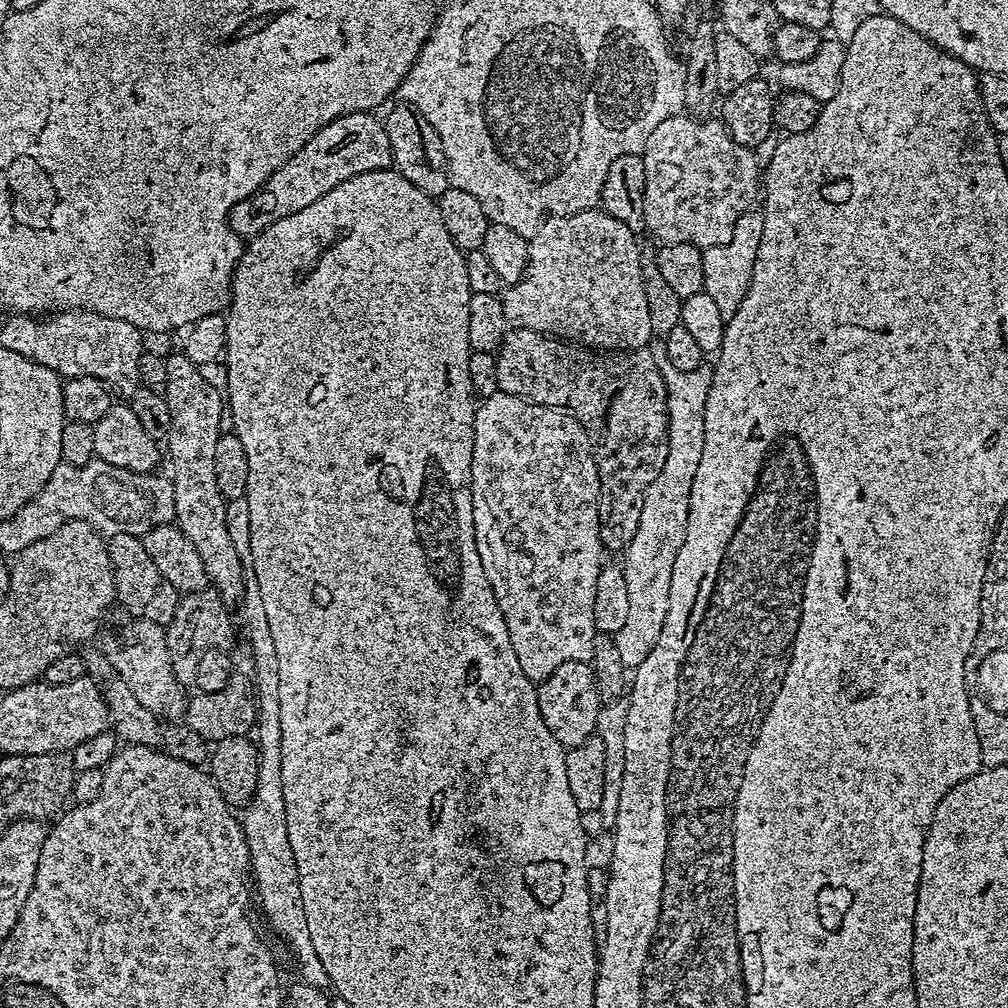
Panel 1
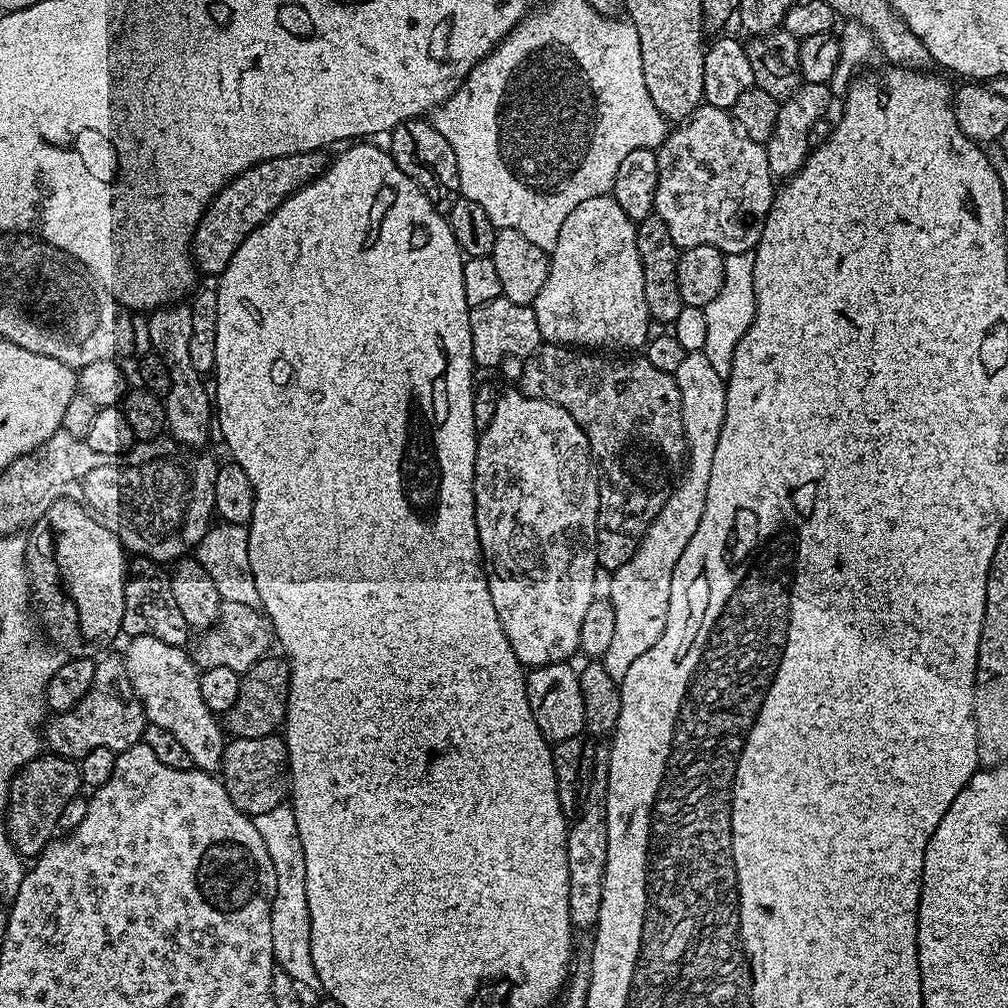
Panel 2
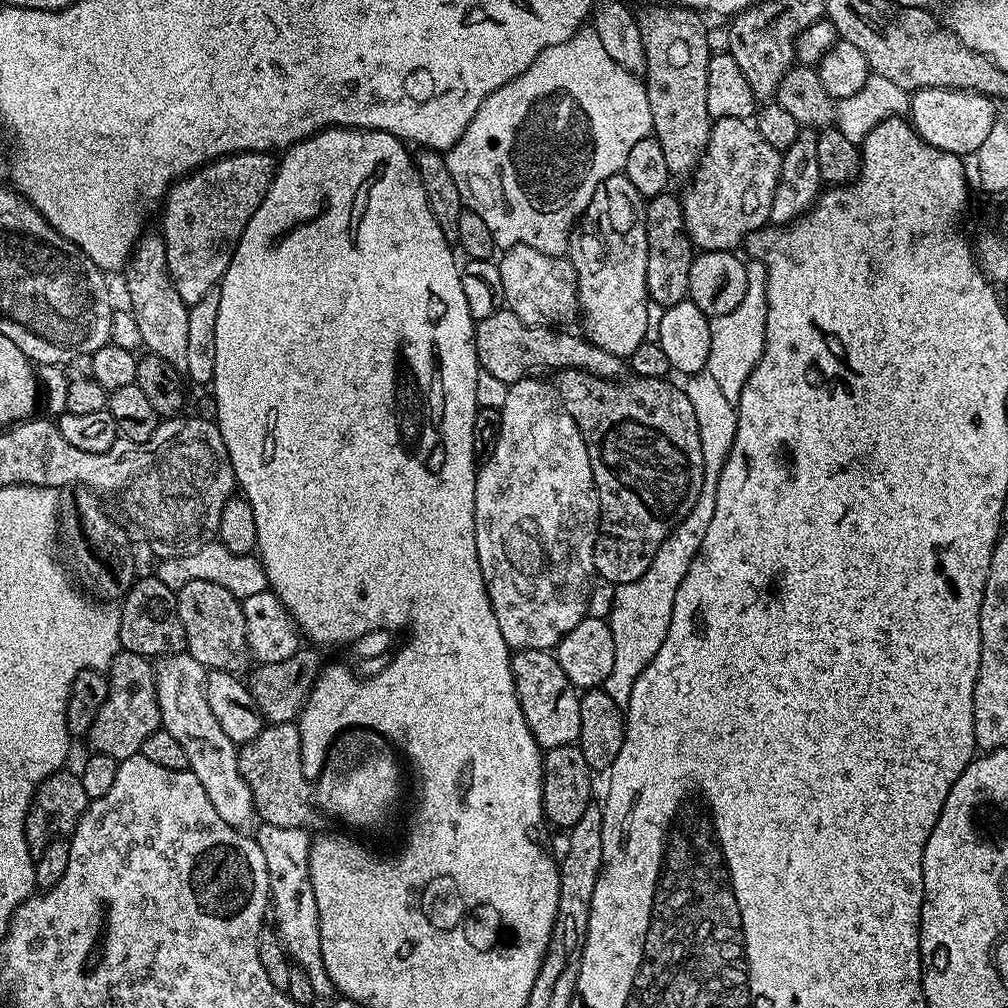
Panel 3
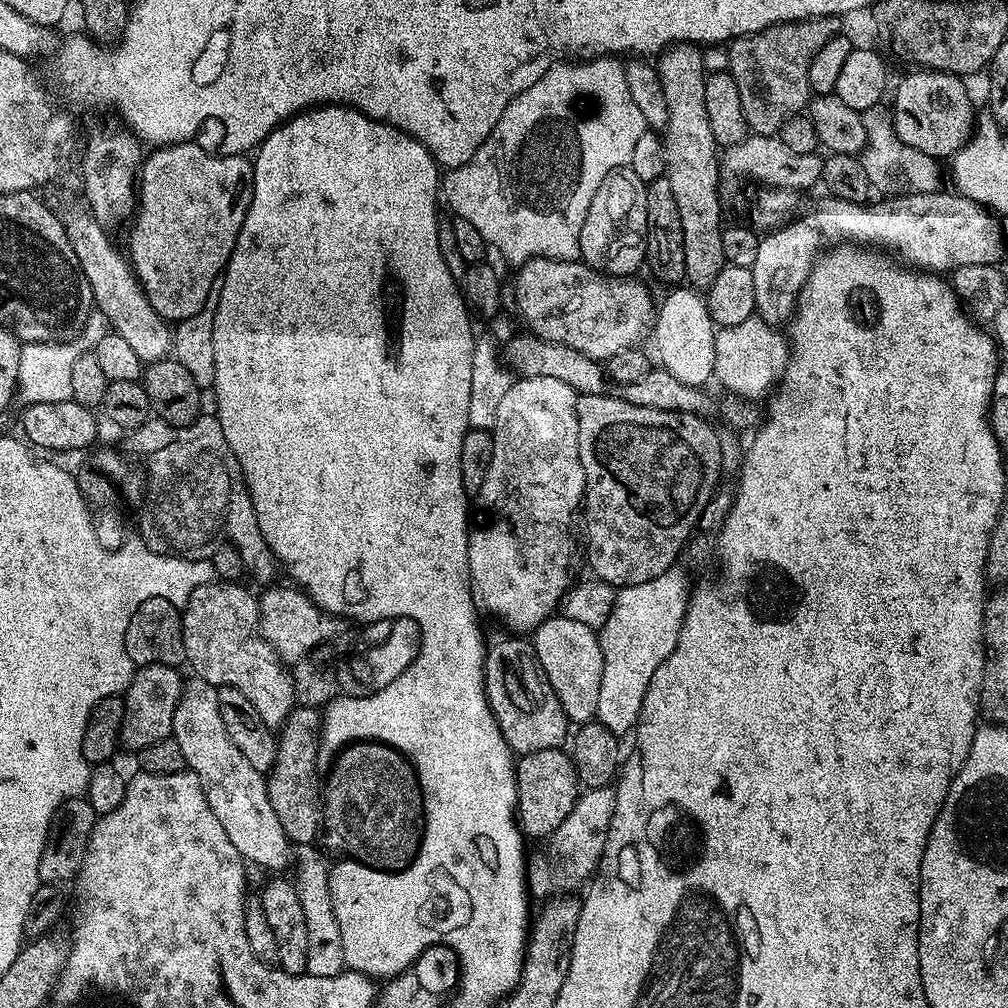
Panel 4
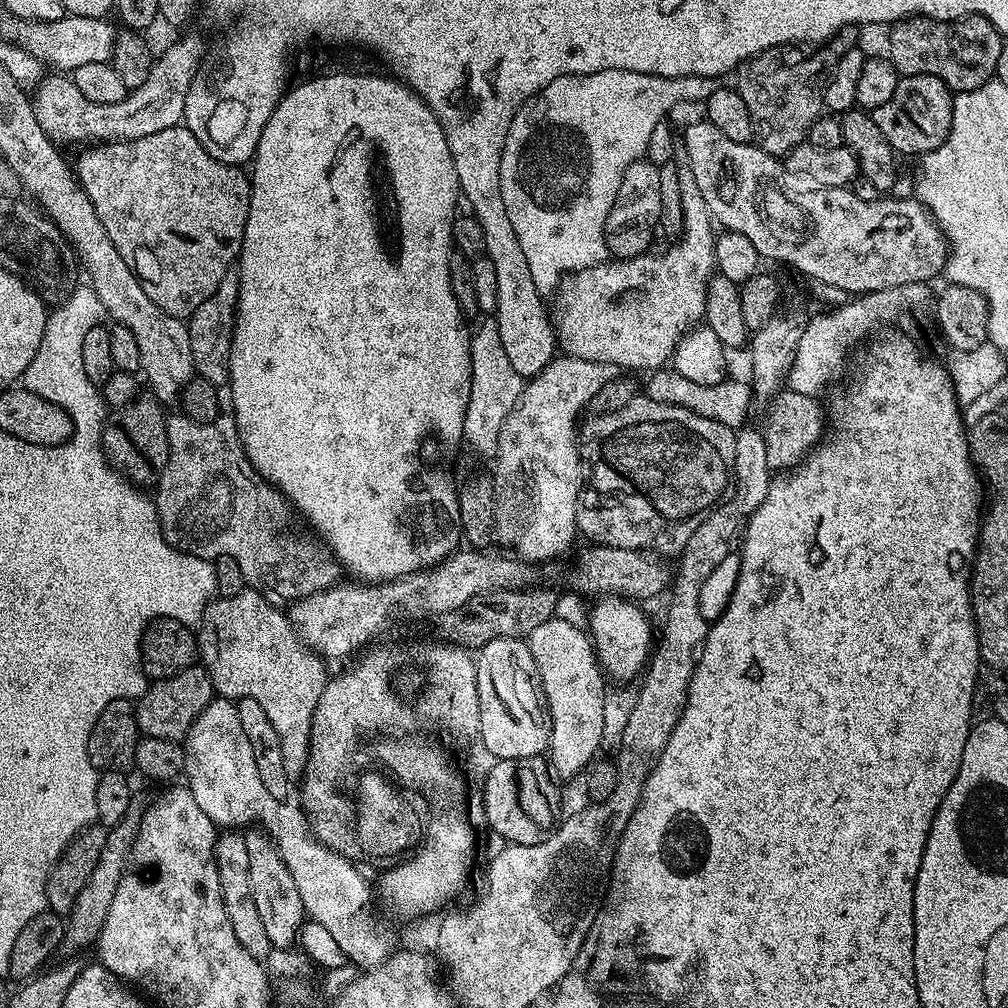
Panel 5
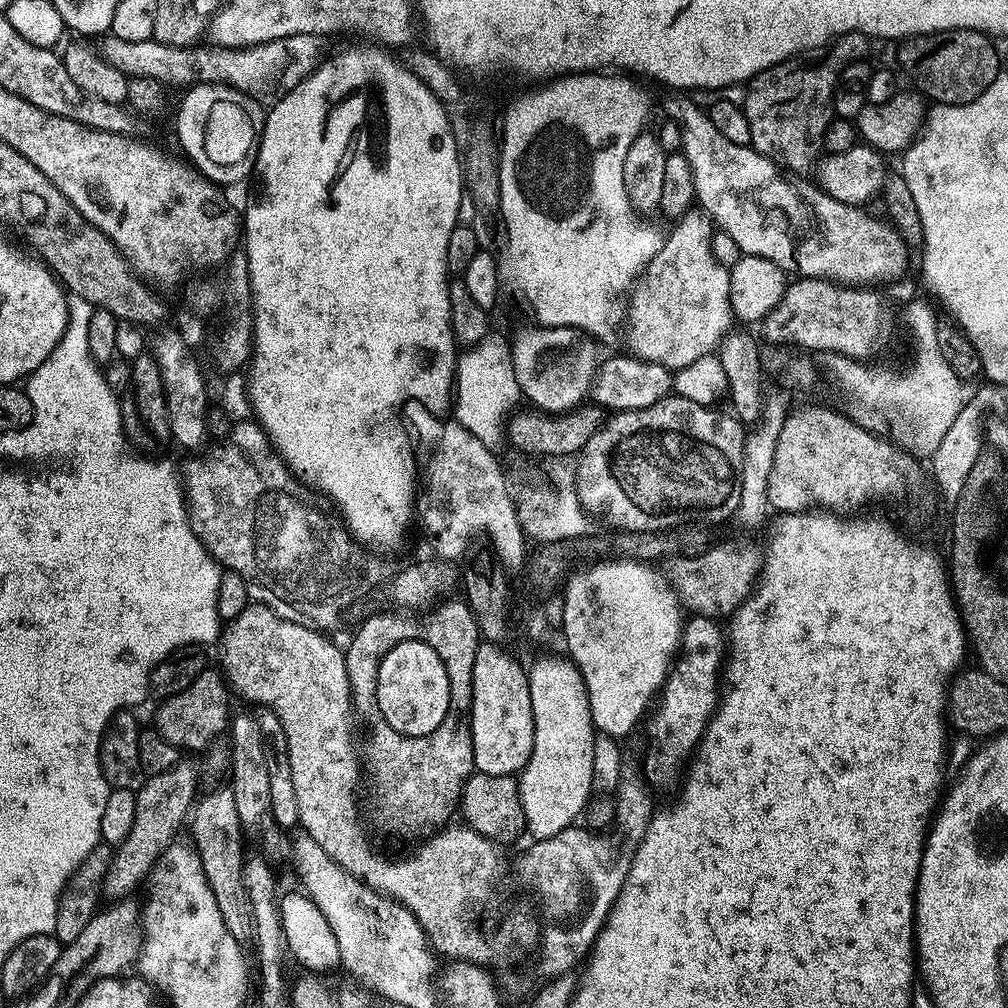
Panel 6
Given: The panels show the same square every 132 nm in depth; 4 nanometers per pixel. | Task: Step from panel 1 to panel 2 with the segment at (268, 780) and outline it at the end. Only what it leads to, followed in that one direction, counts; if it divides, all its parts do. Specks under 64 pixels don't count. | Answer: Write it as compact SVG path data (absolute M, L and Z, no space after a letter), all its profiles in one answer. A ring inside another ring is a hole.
M285 802L258 814L254 818L258 835L274 862L276 890L272 893L270 910L270 938L274 942L272 955L275 967L290 974L292 981L301 989L309 988L319 993L322 989L322 978L314 970L314 958L310 958L310 906L306 902L306 854L302 850L302 838L298 834L298 821L294 818L291 803Z

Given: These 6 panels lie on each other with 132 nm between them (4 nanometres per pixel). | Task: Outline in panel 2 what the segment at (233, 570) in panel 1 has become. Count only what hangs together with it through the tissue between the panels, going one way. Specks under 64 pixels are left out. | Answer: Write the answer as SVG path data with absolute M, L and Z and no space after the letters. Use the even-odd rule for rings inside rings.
M176 302L155 309L148 318L151 351L164 363L169 374L169 388L162 396L167 431L177 444L189 450L203 449L208 440L208 427L214 424L214 400L209 389L208 392L204 389L205 377L194 370L194 362L190 362L190 307L187 303Z

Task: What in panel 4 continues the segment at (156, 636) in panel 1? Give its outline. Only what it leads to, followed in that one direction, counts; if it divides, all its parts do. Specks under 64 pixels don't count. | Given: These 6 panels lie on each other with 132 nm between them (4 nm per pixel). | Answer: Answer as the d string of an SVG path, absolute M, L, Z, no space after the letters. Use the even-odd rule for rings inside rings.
M192 678L185 683L184 693L180 695L178 702L178 710L174 712L174 726L172 727L172 736L178 742L178 746L182 746L182 754L184 755L185 765L204 783L204 793L210 802L210 810L214 810L214 818L218 818L218 822L222 822L222 830L226 830L226 838L230 838L230 842L234 842L234 850L238 850L238 854L243 856L249 865L261 864L264 868L284 868L294 856L294 848L290 843L288 835L282 830L282 822L278 822L278 814L274 814L274 806L270 806L270 798L268 797L268 786L265 777L258 770L254 770L254 766L250 766L250 762L246 762L246 758L242 758L242 750L238 750L238 746L234 746L234 742L230 742L230 734L226 734L226 722L222 722L222 714L220 713L220 703L218 702L218 689L215 684L208 684L205 680Z

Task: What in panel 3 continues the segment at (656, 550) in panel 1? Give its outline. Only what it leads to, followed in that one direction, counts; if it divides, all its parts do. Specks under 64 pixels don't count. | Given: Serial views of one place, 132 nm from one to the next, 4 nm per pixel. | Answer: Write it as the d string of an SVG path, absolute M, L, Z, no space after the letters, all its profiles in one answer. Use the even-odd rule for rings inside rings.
M706 370L695 372L683 381L682 387L686 398L690 398L690 406L694 406L694 418L698 418L698 438L702 438L702 494L698 494L694 510L690 510L683 522L664 539L646 574L615 589L616 605L612 608L612 616L610 615L614 634L614 670L610 678L604 680L602 688L621 706L627 706L630 702L630 690L636 681L637 672L646 670L654 654L662 650L662 642L668 636L674 594L678 594L678 586L682 578L686 578L690 562L702 546L702 538L706 538L706 526L710 526L710 521L714 518L714 506L718 502L718 478L734 446L734 434L738 430L736 405L725 398L717 380L710 373Z

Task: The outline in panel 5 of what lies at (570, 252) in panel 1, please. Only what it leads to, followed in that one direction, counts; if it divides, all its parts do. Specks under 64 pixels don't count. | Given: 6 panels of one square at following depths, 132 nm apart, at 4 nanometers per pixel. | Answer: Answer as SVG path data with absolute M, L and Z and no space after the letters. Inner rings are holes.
M641 158L624 172L622 186L618 186L618 194L610 214L606 218L604 240L608 243L609 253L622 260L640 258L649 251L648 243L652 240L652 232L657 231L660 223L660 173L657 165Z

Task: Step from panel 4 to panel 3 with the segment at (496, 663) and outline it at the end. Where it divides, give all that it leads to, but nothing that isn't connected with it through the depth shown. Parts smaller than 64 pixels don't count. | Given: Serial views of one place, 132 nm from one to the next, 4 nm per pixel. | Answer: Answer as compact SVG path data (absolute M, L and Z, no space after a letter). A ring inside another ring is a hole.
M516 650L512 652L512 673L518 702L530 734L541 749L576 744L579 738L579 702L581 693L566 678L551 651Z

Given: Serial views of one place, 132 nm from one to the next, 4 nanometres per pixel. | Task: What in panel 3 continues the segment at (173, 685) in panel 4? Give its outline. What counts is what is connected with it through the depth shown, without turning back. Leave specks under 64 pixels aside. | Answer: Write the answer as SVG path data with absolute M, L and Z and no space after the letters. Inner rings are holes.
M121 650L112 663L108 676L108 697L88 731L87 743L92 743L96 752L119 762L131 756L139 756L142 742L146 742L150 734L161 731L161 728L153 661L149 657Z

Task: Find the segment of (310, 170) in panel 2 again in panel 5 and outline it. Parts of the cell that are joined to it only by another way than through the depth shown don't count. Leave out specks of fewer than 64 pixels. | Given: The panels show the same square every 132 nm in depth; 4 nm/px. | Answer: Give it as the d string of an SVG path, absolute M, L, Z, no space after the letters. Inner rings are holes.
M177 126L174 128L161 130L156 134L150 134L149 137L138 138L137 140L114 140L109 143L97 143L90 147L89 152L84 152L74 162L74 176L78 181L80 188L85 192L86 198L93 204L102 226L109 235L110 241L122 256L131 265L136 277L140 279L142 290L146 290L146 298L154 302L168 316L177 318L187 318L218 290L218 282L222 282L222 274L226 274L237 263L240 255L240 247L244 241L244 231L246 230L246 218L248 217L248 199L252 196L250 180L247 175L244 176L239 167L224 164L221 160L216 160L211 156L204 145L200 143L198 137L193 136L187 126Z

